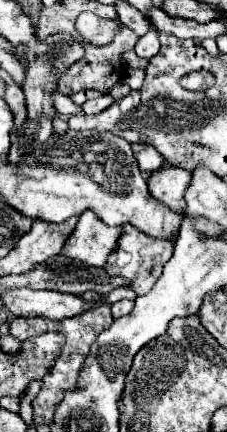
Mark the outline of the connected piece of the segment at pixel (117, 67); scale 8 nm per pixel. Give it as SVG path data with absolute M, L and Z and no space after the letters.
M122 26L120 34L108 44L108 46L92 46L92 44L84 44L84 58L78 60L74 66L68 68L68 72L64 72L60 76L60 82L58 82L58 92L62 94L74 94L74 92L80 92L80 90L98 90L102 94L106 94L114 84L122 82L124 78L124 64L120 60L120 54L126 52L126 50L132 50L134 44L136 44L138 36L134 36L134 32L130 32L126 26Z

